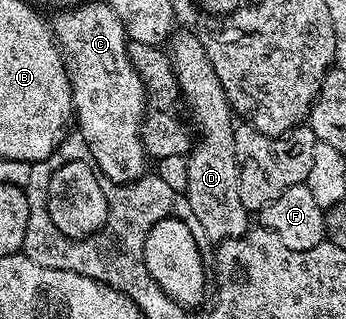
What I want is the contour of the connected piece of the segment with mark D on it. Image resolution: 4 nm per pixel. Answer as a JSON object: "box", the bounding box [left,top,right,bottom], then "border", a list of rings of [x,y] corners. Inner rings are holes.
{"box":[167,30,250,241],"border":[[[192,30],[181,31],[168,40],[167,54],[173,72],[177,78],[183,103],[189,106],[193,114],[192,122],[197,122],[199,134],[188,152],[186,165],[187,181],[183,192],[191,205],[191,213],[199,217],[199,225],[203,235],[212,241],[237,239],[250,230],[250,212],[245,210],[243,201],[239,201],[239,169],[235,157],[235,126],[231,112],[231,104],[223,93],[223,85],[219,85],[219,77],[215,77],[215,69],[211,69],[211,61],[205,56],[203,45]]]}

